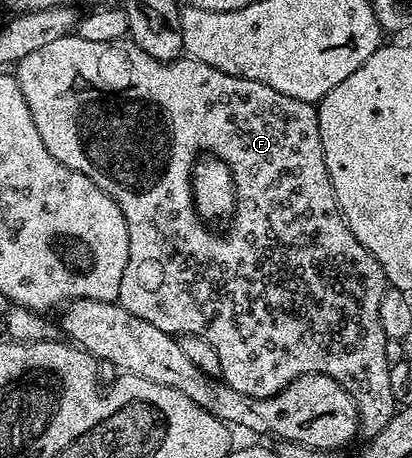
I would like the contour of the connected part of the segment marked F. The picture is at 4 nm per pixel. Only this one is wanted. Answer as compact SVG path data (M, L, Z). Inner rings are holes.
M77 34L56 38L40 50L24 54L24 58L16 65L16 75L24 100L28 102L32 122L36 122L40 138L44 138L44 146L48 146L48 154L52 154L56 162L96 182L96 186L100 186L100 190L104 190L104 194L108 194L114 199L116 206L120 206L128 222L128 266L124 266L124 278L120 278L120 294L117 298L117 303L124 310L136 314L136 318L144 318L144 322L152 322L152 326L160 326L160 330L165 332L204 337L212 350L220 354L221 379L240 394L268 398L284 390L284 386L288 386L296 378L309 372L319 372L340 382L340 386L344 386L344 390L348 390L348 394L358 403L360 428L363 433L366 432L367 437L374 436L388 426L388 422L394 417L396 405L392 398L391 364L385 353L387 338L380 326L380 300L384 298L388 287L386 275L380 262L376 262L376 258L372 258L372 254L368 254L368 250L360 246L356 234L352 234L336 202L336 194L332 190L324 162L318 109L314 104L292 98L288 94L280 94L280 90L272 90L272 86L224 74L199 60L157 60L144 54L144 50L140 50L126 38L112 42L88 42ZM201 152L223 160L234 179L236 207L227 236L209 232L206 229L209 228L207 221L194 209L194 191L190 178Z

